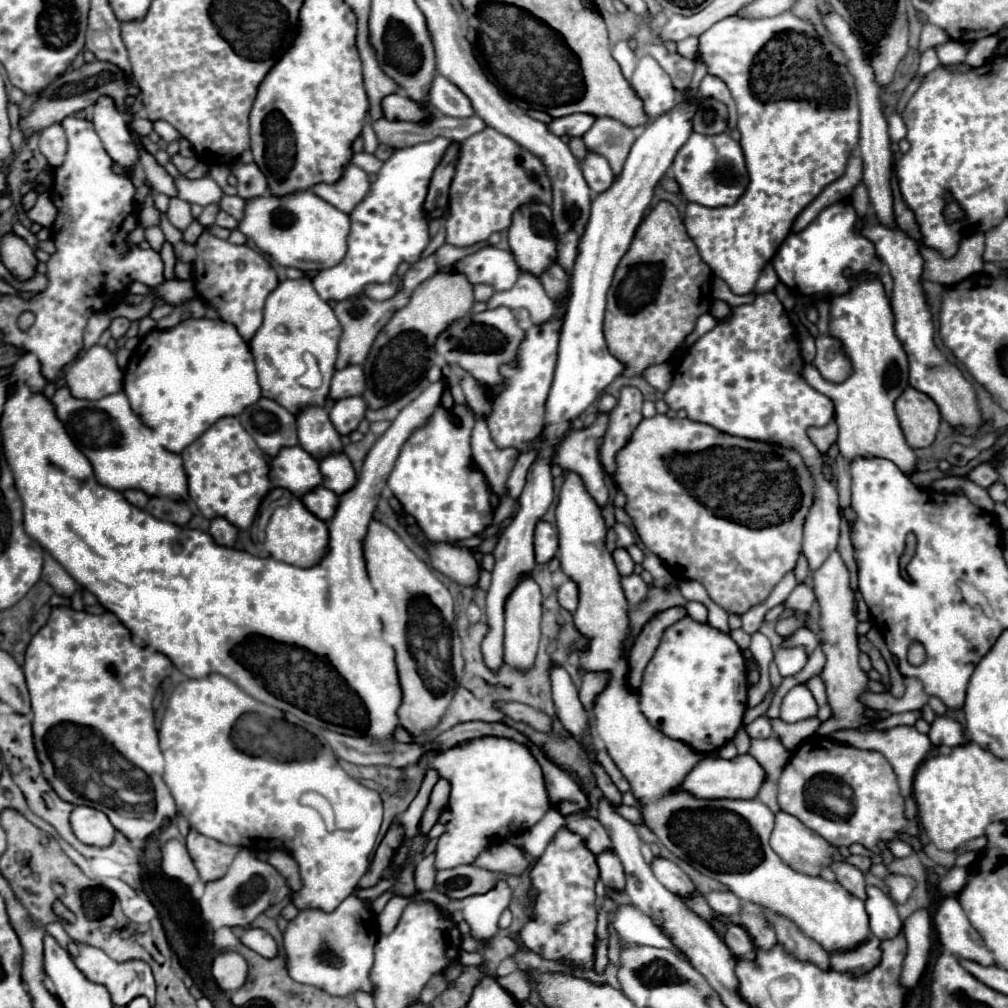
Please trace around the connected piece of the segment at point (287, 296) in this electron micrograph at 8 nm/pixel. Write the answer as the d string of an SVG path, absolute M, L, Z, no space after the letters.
M311 279L281 281L267 297L263 323L249 341L263 397L273 399L295 415L311 405L323 407L335 373L339 333L341 325L333 309L315 293Z

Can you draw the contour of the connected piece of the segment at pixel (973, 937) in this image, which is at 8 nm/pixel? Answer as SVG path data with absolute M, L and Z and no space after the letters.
M955 897L943 899L933 921L939 933L939 941L945 949L953 951L955 957L971 959L985 967L995 965L993 953L987 949L981 935L973 929L967 915L963 913L963 907Z

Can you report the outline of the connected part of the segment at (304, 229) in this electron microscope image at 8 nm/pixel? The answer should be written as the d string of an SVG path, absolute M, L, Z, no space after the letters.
M299 191L293 193L291 197L255 197L249 199L245 205L245 217L237 227L247 239L253 239L255 245L265 251L267 255L271 255L279 265L283 267L295 267L301 271L321 271L321 269L329 269L335 267L339 261L343 261L345 253L347 253L347 235L349 235L349 217L335 209L333 205L329 205L327 201L323 201L321 197L317 197L311 191Z

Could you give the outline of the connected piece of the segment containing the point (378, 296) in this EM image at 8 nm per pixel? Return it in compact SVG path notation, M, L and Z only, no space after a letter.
M394 276L389 283L376 284L376 286L367 285L365 287L365 295L371 297L371 299L375 299L375 301L383 301L383 299L387 299L387 297L391 297L391 295L397 292L398 283L399 278Z

